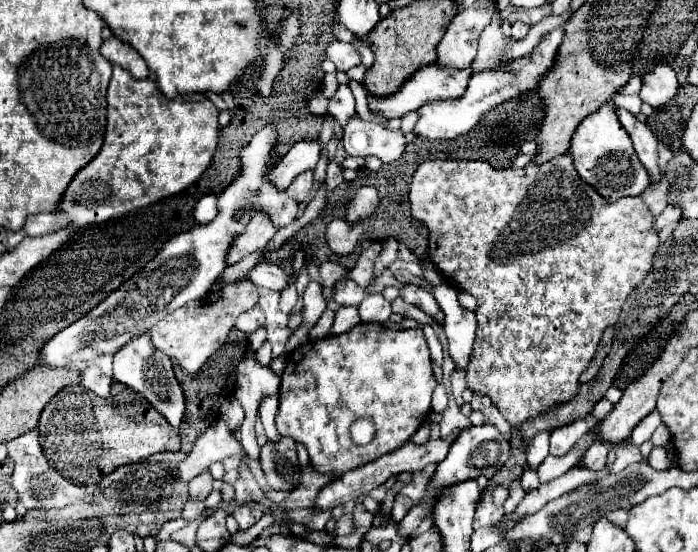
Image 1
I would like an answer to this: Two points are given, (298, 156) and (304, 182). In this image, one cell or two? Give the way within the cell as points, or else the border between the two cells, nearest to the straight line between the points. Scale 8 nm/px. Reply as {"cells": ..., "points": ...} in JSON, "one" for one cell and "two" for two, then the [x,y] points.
{"cells":"two","points":[[286,190],[295,180],[295,177],[298,177],[303,171],[313,170]]}

